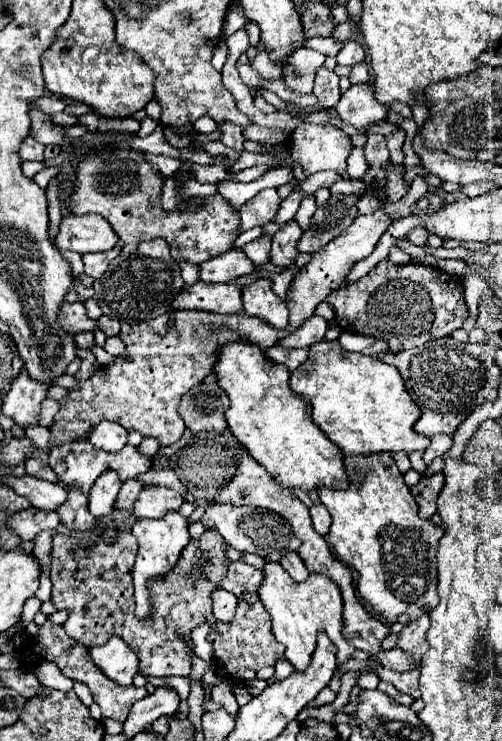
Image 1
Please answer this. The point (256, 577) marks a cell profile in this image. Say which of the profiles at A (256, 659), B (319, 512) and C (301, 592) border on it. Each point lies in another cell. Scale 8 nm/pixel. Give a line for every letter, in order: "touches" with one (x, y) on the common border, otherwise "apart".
A: touches (248, 593)
B: apart
C: touches (261, 582)

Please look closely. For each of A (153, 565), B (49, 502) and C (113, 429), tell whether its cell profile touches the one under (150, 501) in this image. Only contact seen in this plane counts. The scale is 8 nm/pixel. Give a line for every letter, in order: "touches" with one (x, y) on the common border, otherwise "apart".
A: touches (155, 518)
B: apart
C: apart

